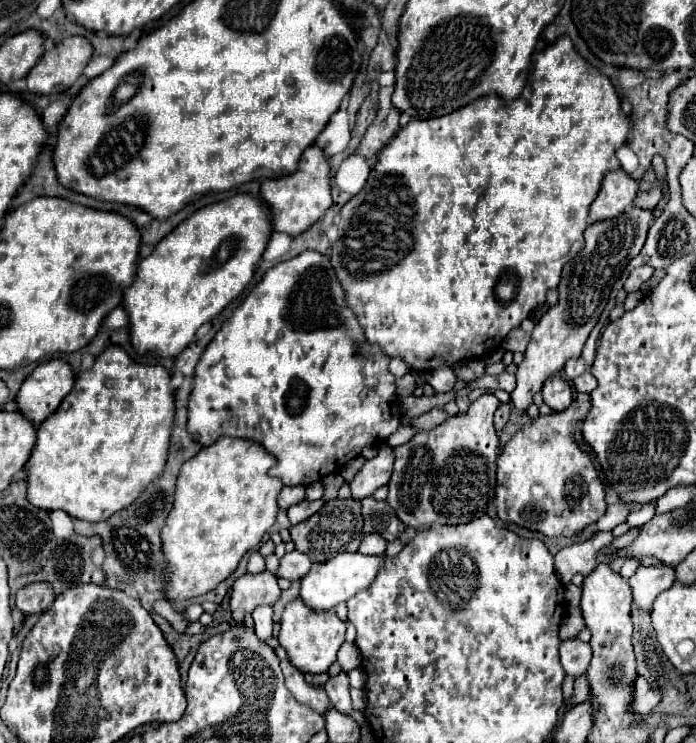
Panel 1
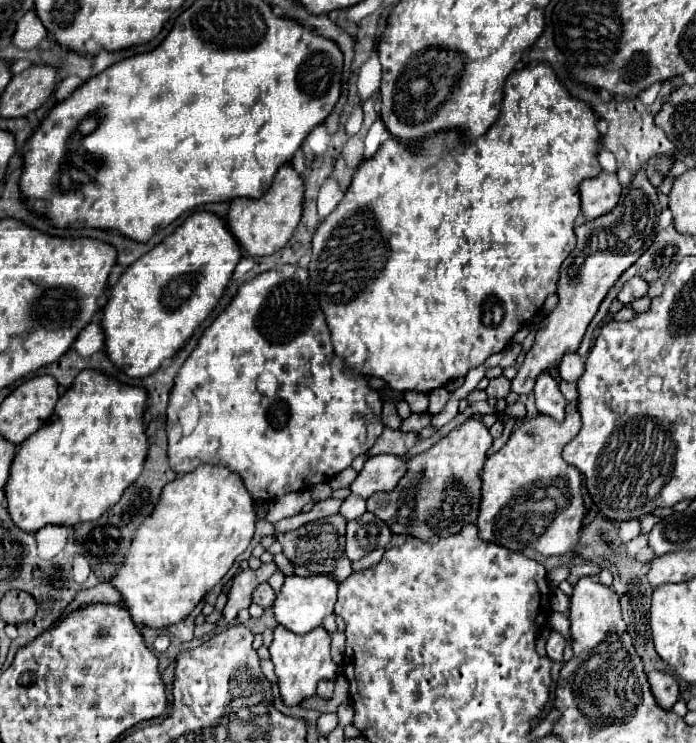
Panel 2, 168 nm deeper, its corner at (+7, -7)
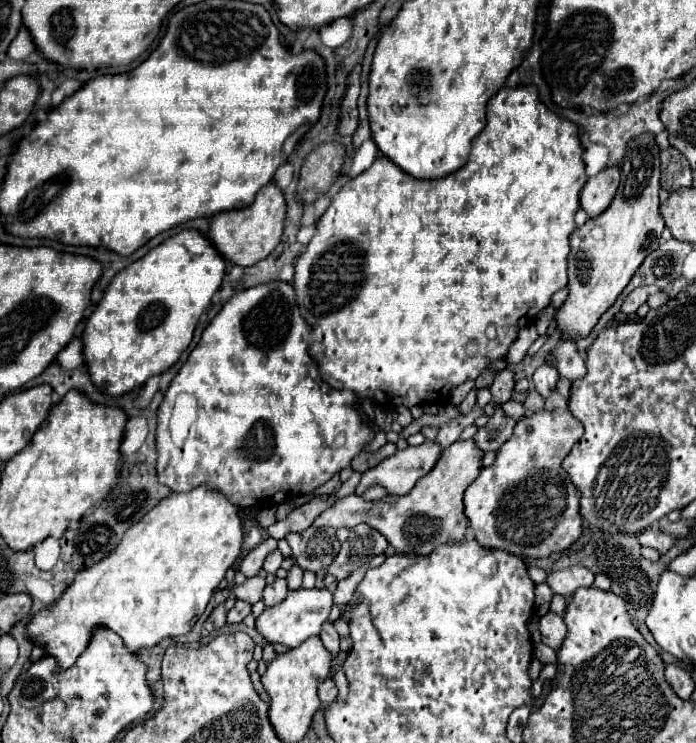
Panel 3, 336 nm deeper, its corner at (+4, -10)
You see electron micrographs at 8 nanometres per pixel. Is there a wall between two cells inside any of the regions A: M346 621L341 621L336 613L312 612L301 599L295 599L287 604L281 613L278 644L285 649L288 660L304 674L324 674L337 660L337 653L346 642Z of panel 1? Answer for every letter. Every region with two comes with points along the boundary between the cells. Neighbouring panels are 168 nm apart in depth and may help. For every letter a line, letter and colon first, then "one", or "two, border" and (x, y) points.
A: one

